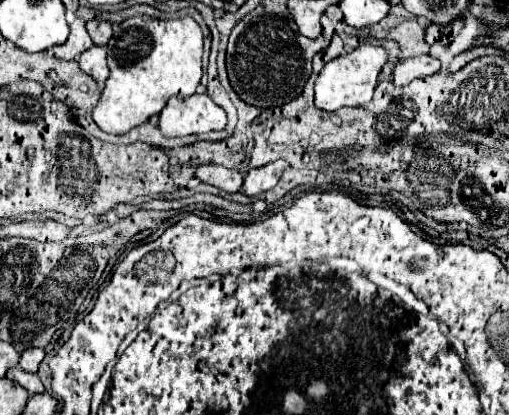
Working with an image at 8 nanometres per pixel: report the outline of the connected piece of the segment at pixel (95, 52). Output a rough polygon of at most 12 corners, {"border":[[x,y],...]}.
{"border":[[91,46],[79,56],[79,66],[101,88],[109,78],[107,48]]}

